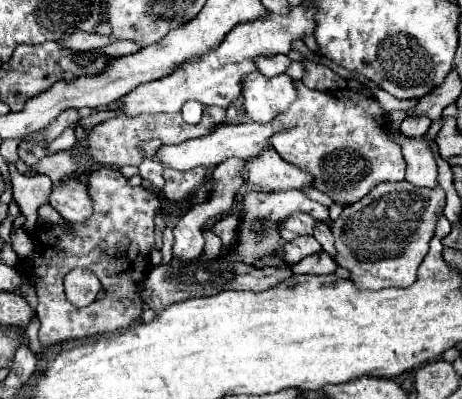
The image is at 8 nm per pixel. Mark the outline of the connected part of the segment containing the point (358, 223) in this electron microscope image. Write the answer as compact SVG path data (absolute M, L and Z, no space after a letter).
M408 181L396 185L378 185L356 205L344 207L342 215L330 225L336 239L336 263L350 271L358 289L410 287L416 271L430 249L436 221L444 209L444 189L424 189Z

